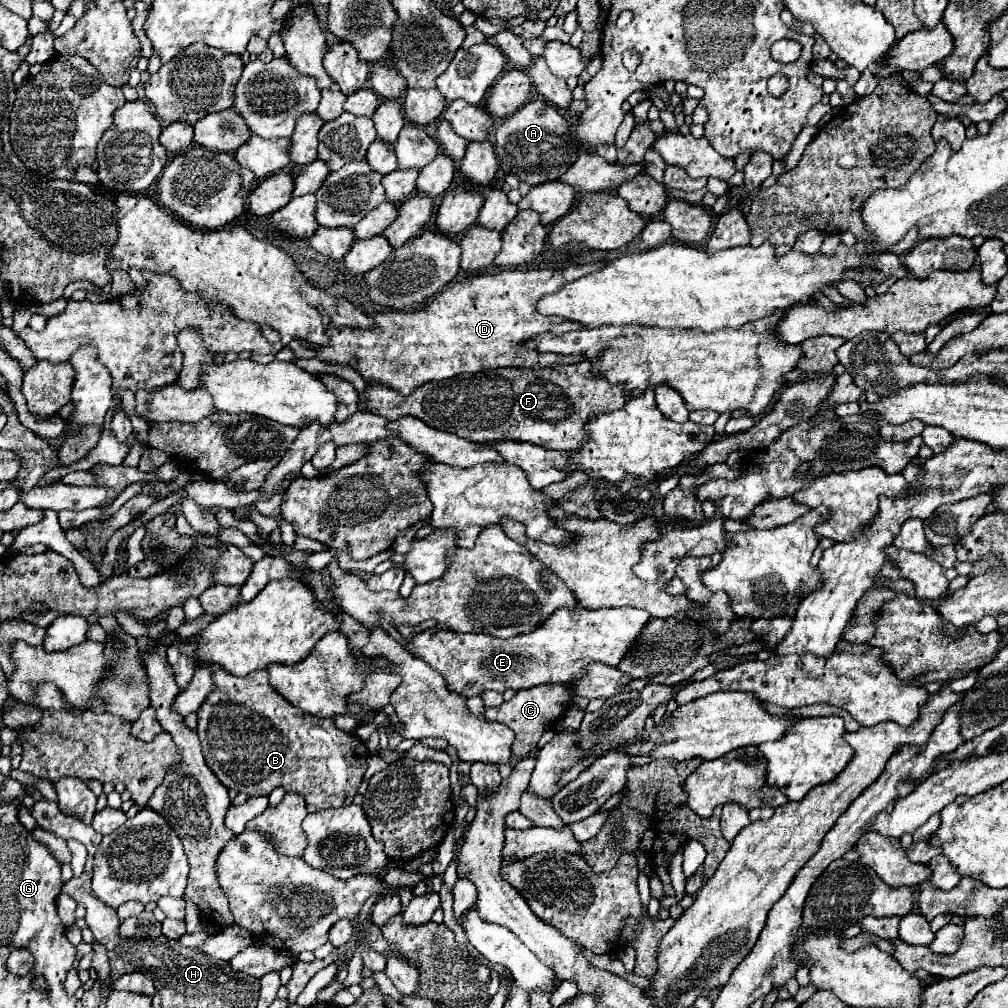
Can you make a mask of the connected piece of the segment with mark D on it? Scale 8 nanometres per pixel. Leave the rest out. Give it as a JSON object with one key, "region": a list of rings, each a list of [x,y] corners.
{"region":[[[605,264],[569,266],[565,270],[503,270],[499,274],[477,274],[463,282],[447,284],[423,308],[367,312],[373,320],[373,328],[361,330],[327,322],[325,332],[329,344],[315,346],[305,340],[301,340],[301,344],[313,348],[319,360],[349,366],[359,372],[367,384],[387,384],[403,396],[409,396],[427,382],[447,380],[457,374],[475,374],[487,368],[543,368],[581,362],[579,356],[539,354],[521,344],[543,332],[565,334],[569,330],[579,330],[581,326],[569,324],[569,320],[541,316],[535,304],[545,294],[553,294],[557,288],[601,266]]]}

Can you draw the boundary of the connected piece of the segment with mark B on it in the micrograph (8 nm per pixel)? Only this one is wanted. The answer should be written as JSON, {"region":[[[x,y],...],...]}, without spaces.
{"region":[[[209,664],[209,670],[215,688],[197,710],[197,734],[207,766],[225,788],[245,792],[247,796],[269,796],[273,788],[283,786],[287,792],[301,794],[307,802],[309,812],[341,808],[353,802],[367,770],[367,748],[355,734],[347,734],[335,728],[333,720],[329,718],[309,716],[307,712],[301,712],[299,708],[289,704],[281,694],[269,688],[265,670],[255,670],[243,678],[225,672],[217,664]]]}

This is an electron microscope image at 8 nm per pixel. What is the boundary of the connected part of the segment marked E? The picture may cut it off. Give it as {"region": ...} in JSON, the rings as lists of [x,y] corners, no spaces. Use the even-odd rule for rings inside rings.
{"region":[[[559,608],[529,634],[505,640],[489,634],[457,634],[453,630],[429,628],[405,638],[401,646],[435,668],[445,678],[449,692],[471,698],[487,690],[505,692],[507,688],[525,690],[539,684],[565,684],[585,672],[591,662],[617,666],[621,656],[629,652],[629,644],[641,634],[647,618],[649,612],[639,608]]]}

